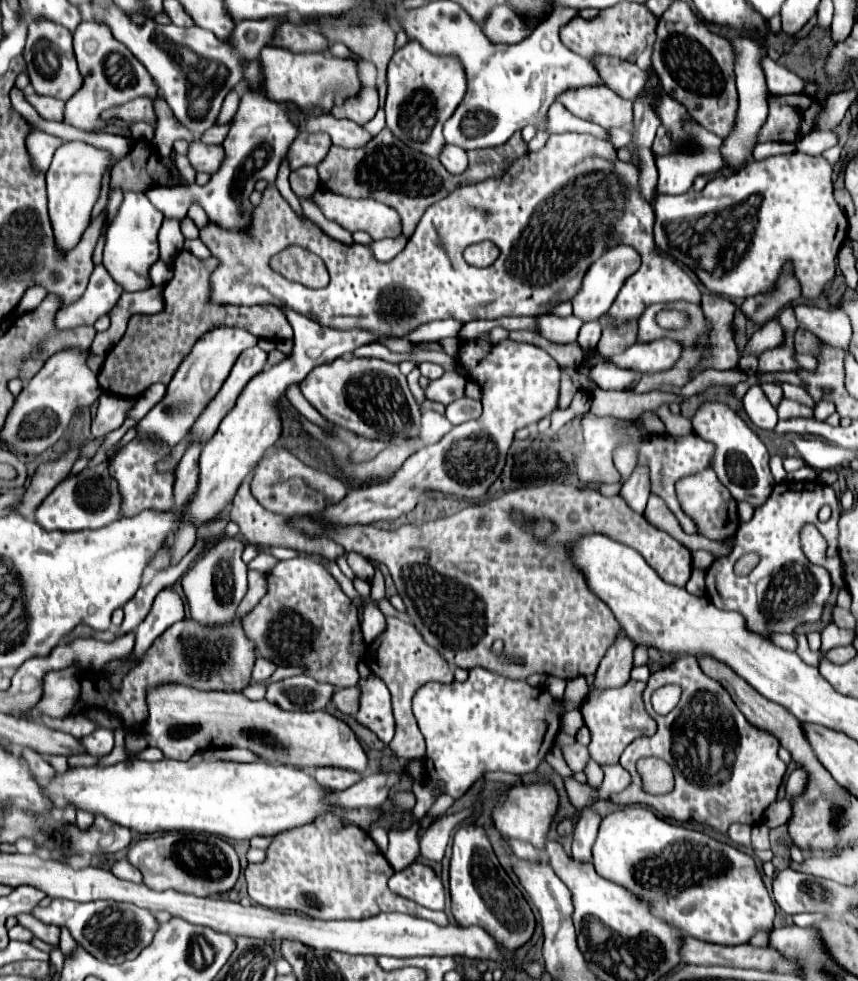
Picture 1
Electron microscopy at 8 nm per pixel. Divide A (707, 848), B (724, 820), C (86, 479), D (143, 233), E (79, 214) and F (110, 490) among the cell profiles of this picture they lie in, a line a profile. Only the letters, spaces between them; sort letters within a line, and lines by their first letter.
A
B
C F
D
E

